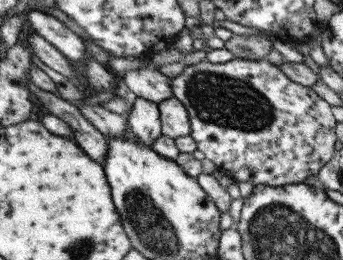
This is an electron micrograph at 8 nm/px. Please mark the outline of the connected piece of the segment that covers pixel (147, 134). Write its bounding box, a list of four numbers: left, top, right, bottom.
[125,97,162,147]

